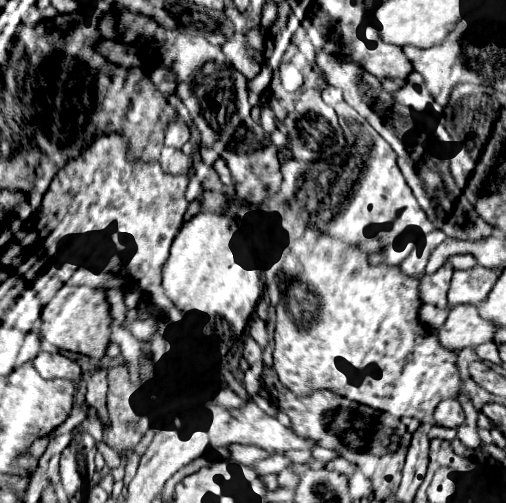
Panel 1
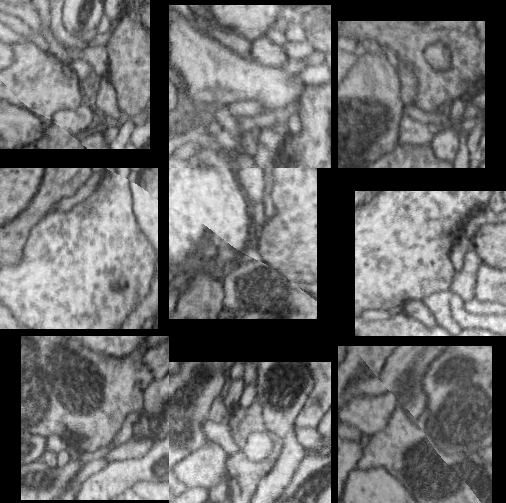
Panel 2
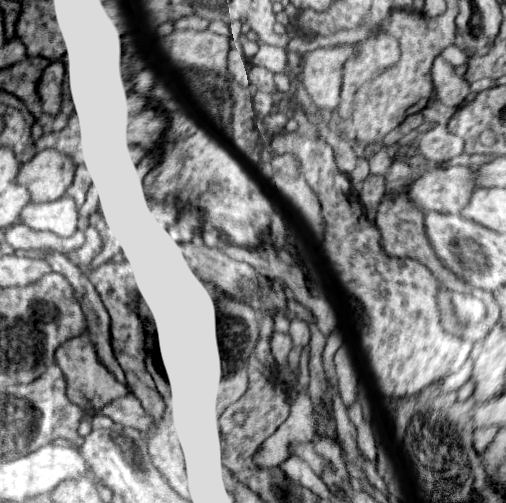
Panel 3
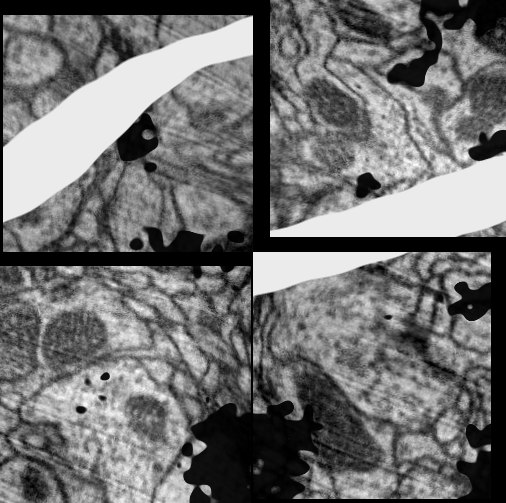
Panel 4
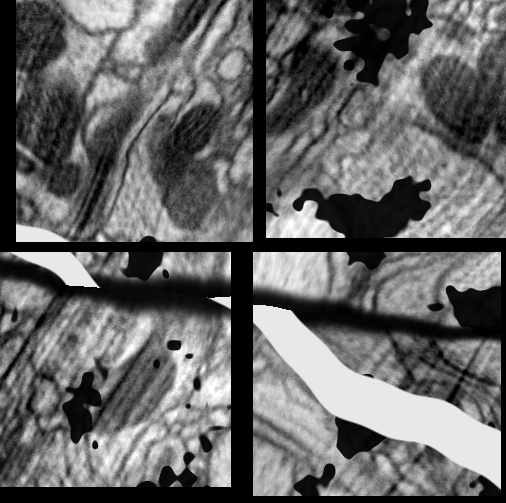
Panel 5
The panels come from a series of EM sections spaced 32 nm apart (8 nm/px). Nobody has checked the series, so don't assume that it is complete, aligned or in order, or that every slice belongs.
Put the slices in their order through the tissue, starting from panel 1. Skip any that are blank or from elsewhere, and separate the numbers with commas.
1, 5, 2, 4, 3

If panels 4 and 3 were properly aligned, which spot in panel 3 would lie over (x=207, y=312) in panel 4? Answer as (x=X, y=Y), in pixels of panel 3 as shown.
(x=315, y=414)

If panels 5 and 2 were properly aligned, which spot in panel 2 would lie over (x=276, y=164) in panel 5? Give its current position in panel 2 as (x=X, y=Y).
(x=187, y=281)

